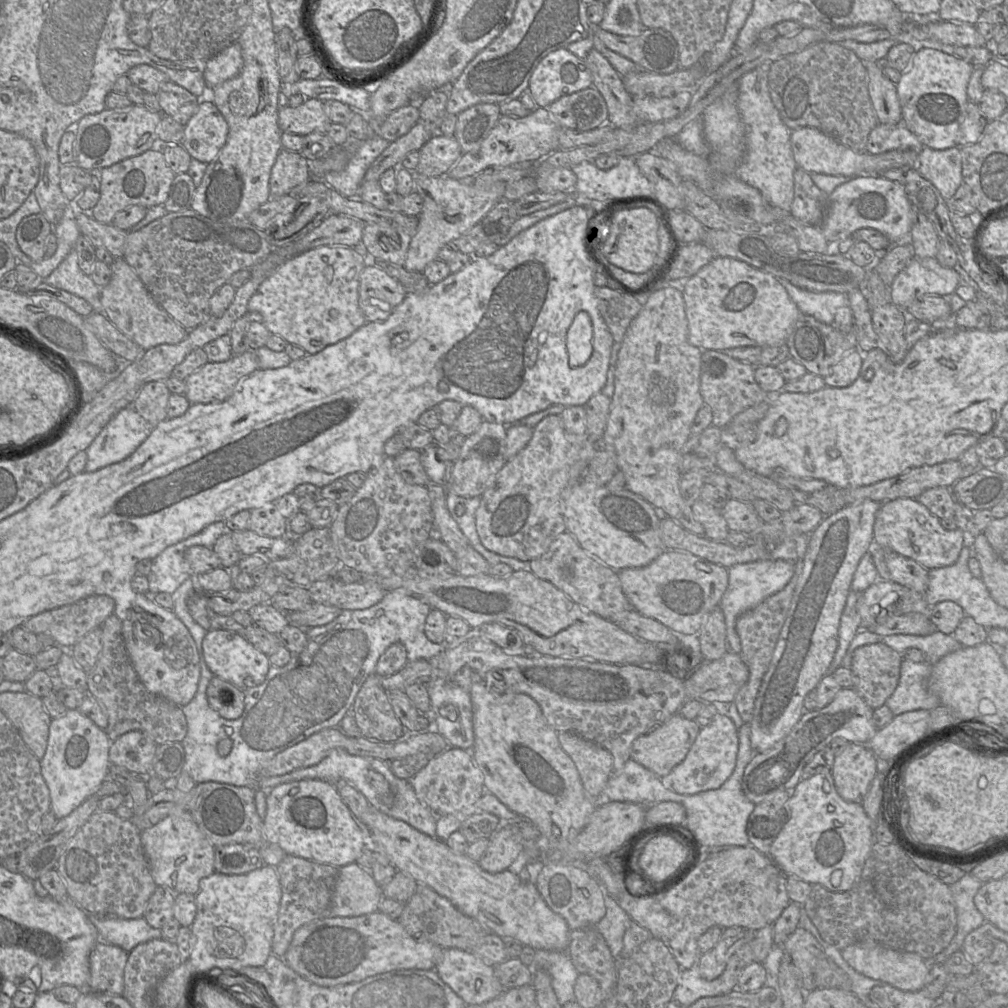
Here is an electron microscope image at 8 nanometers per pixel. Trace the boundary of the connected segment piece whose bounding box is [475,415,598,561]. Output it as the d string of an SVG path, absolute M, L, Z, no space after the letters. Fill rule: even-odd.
M548 415L538 422L538 424L533 428L533 435L527 445L514 457L506 461L504 466L498 472L494 483L480 496L481 500L480 505L476 510L475 522L477 533L483 546L494 553L502 556L514 557L520 561L531 561L544 554L553 540L561 533L566 532L566 525L564 521L564 499L566 493L573 485L583 479L583 475L597 449L598 441L593 441L587 434L575 435L569 433L565 429L560 415Z

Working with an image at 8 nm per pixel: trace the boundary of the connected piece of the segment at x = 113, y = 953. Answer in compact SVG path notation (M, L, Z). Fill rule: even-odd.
M99 940L89 955L90 978L86 990L122 995L127 960L128 952L124 949Z

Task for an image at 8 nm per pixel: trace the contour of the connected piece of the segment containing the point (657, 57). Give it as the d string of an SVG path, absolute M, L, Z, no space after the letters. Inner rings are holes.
M593 26L593 35L642 69L667 75L680 68L678 45L662 28L645 28L637 36L623 36Z

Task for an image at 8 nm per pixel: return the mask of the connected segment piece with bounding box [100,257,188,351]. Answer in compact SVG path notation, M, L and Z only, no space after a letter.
M123 257L110 265L112 278L100 290L100 302L107 319L143 351L160 344L178 344L188 330L175 321L150 295L141 279Z

